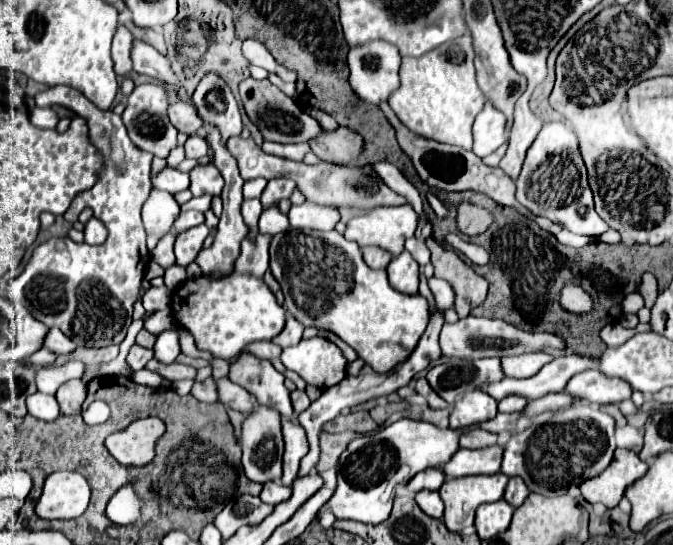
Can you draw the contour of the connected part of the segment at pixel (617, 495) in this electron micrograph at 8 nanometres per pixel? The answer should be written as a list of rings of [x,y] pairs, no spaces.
[[[617,449],[611,465],[593,479],[581,485],[581,493],[589,503],[603,503],[605,507],[615,507],[629,485],[647,473],[649,465],[639,459],[631,449]]]

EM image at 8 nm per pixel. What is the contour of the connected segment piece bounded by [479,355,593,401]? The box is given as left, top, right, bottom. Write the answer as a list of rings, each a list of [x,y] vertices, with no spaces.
[[[565,355],[557,357],[551,363],[547,363],[537,375],[529,379],[513,379],[513,377],[503,377],[501,381],[493,383],[483,383],[479,389],[489,393],[493,399],[501,401],[503,397],[509,395],[519,395],[529,401],[545,397],[549,393],[559,393],[565,389],[567,381],[585,369],[589,369],[593,359],[581,357],[581,355]]]

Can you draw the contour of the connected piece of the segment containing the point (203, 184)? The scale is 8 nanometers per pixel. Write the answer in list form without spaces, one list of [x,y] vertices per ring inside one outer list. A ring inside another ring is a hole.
[[[213,163],[197,165],[189,175],[191,175],[191,187],[189,189],[191,189],[193,197],[221,195],[225,181]]]

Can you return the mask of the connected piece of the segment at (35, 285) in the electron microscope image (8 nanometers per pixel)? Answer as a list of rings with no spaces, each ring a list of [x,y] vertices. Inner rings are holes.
[[[51,87],[39,93],[35,101],[39,107],[63,105],[75,111],[79,117],[87,119],[91,141],[95,141],[109,167],[107,173],[103,173],[103,177],[99,177],[99,181],[91,189],[79,193],[75,203],[71,203],[71,209],[67,209],[63,217],[69,223],[75,223],[85,207],[101,209],[101,221],[109,229],[109,237],[99,247],[75,243],[69,237],[49,239],[33,251],[33,257],[27,263],[25,271],[13,281],[17,285],[25,285],[25,307],[29,309],[29,313],[47,327],[61,329],[61,333],[71,337],[75,345],[119,345],[131,325],[133,305],[141,299],[141,283],[145,275],[145,257],[141,249],[145,249],[147,239],[141,219],[141,207],[151,193],[149,175],[153,155],[143,153],[131,143],[119,115],[95,107],[83,97],[83,93],[73,87]],[[83,197],[87,197],[87,205]]]

